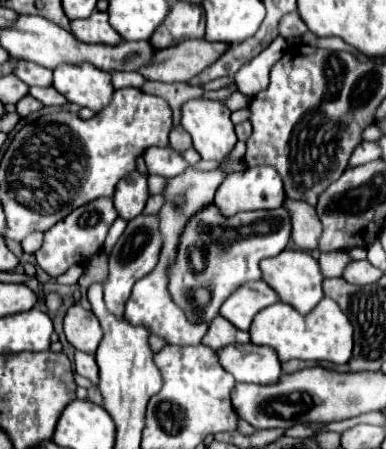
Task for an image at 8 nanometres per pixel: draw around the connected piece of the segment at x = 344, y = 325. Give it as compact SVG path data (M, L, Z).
M323 297L317 307L301 315L287 303L277 301L271 307L265 307L249 327L251 343L273 347L281 361L301 359L301 361L331 361L331 363L347 363L351 359L353 349L353 327L339 305L327 297Z

